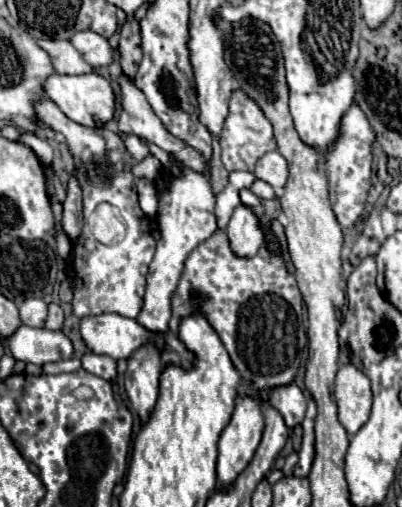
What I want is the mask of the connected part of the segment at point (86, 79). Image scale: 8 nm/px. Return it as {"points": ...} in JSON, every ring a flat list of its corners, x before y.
{"points":[[54,73,46,79,44,93,60,107,60,111,68,119,72,119,84,127,102,127,114,115,114,91,112,91,110,83,104,77,100,77,98,73,84,73,84,75]]}

